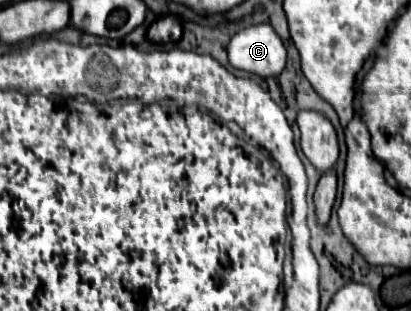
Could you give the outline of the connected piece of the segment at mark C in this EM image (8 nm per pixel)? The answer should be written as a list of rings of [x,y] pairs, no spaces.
[[[270,23],[240,29],[228,45],[232,67],[262,77],[278,77],[286,65],[286,47]]]

